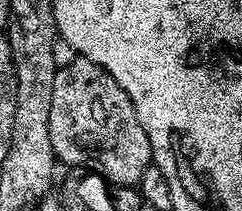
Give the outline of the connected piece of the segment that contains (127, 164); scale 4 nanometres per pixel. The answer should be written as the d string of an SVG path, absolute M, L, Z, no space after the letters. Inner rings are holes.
M77 56L72 63L59 68L56 79L52 83L52 112L48 115L48 135L52 135L54 156L66 165L79 165L79 170L98 173L111 185L137 186L140 175L152 164L148 135L144 135L144 127L140 127L140 119L136 115L136 107L132 107L132 99L96 63L86 57Z

